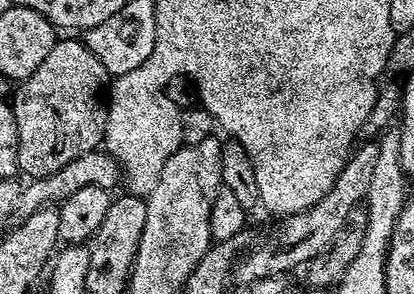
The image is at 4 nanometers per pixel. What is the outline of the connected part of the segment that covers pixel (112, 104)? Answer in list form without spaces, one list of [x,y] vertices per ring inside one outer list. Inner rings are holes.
[[[166,86],[156,87],[152,95],[148,91],[140,91],[140,95],[116,95],[116,99],[110,95],[106,99],[106,118],[104,120],[104,142],[108,154],[116,159],[120,167],[122,183],[131,194],[141,197],[147,197],[158,185],[158,177],[162,173],[162,165],[176,150],[181,147],[180,137],[180,111],[171,103],[166,93]]]

